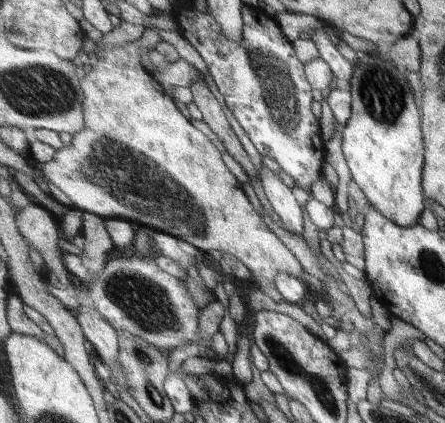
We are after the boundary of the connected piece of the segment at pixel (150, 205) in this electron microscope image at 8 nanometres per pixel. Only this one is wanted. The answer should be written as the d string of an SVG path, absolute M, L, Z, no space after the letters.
M148 27L142 39L122 47L108 47L101 39L97 43L99 62L83 79L85 95L84 132L73 136L71 146L64 146L49 162L39 162L39 170L73 202L73 208L105 219L120 218L146 223L148 230L168 233L178 240L189 241L203 253L216 249L234 255L254 276L275 283L278 272L299 277L304 283L320 283L314 279L292 250L254 211L242 183L230 173L222 161L222 152L211 138L190 123L176 107L165 87L140 63L142 47L155 49L164 39L158 28Z

